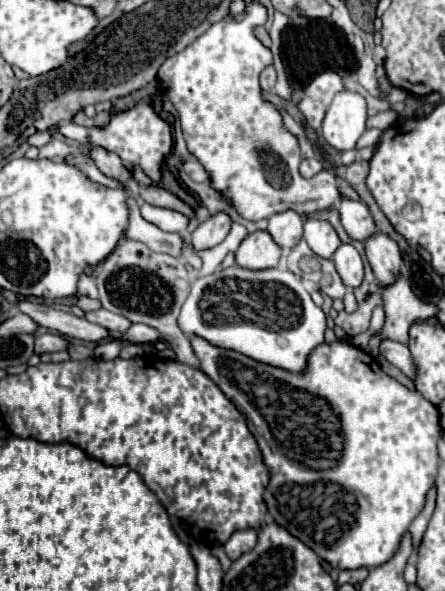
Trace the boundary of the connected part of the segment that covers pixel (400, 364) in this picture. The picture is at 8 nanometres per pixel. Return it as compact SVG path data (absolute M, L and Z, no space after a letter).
M382 341L380 355L384 355L394 367L398 367L410 381L416 379L416 363L412 363L412 355L404 343Z

